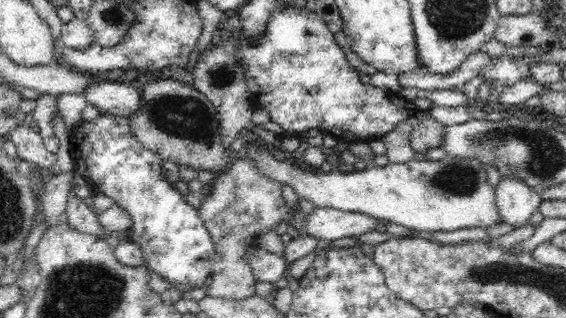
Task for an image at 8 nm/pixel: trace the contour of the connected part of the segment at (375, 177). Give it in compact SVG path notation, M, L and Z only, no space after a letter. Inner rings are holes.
M247 142L244 146L247 149L247 157L249 157L250 161L253 161L253 164L261 171L261 173L265 174L265 176L269 177L269 179L273 179L273 181L278 181L281 184L289 185L294 189L294 193L297 193L298 197L301 199L307 199L313 203L314 207L329 207L331 209L338 209L339 211L344 212L353 212L353 213L363 213L368 215L369 217L373 217L377 220L385 220L390 223L398 224L401 226L405 226L406 228L415 230L417 232L449 232L455 231L459 229L467 229L467 228L483 228L489 229L492 226L503 223L501 222L501 216L499 215L497 206L496 206L496 195L494 189L491 187L491 184L487 182L486 176L486 167L481 165L481 162L477 160L477 158L459 158L446 155L440 161L409 161L408 163L390 163L385 165L385 167L378 167L376 164L367 166L363 171L354 170L352 173L341 173L341 171L329 171L328 174L322 172L320 169L307 169L301 164L295 164L293 161L289 159L284 161L277 161L275 159L273 153L271 153L272 148L267 144L262 142Z

